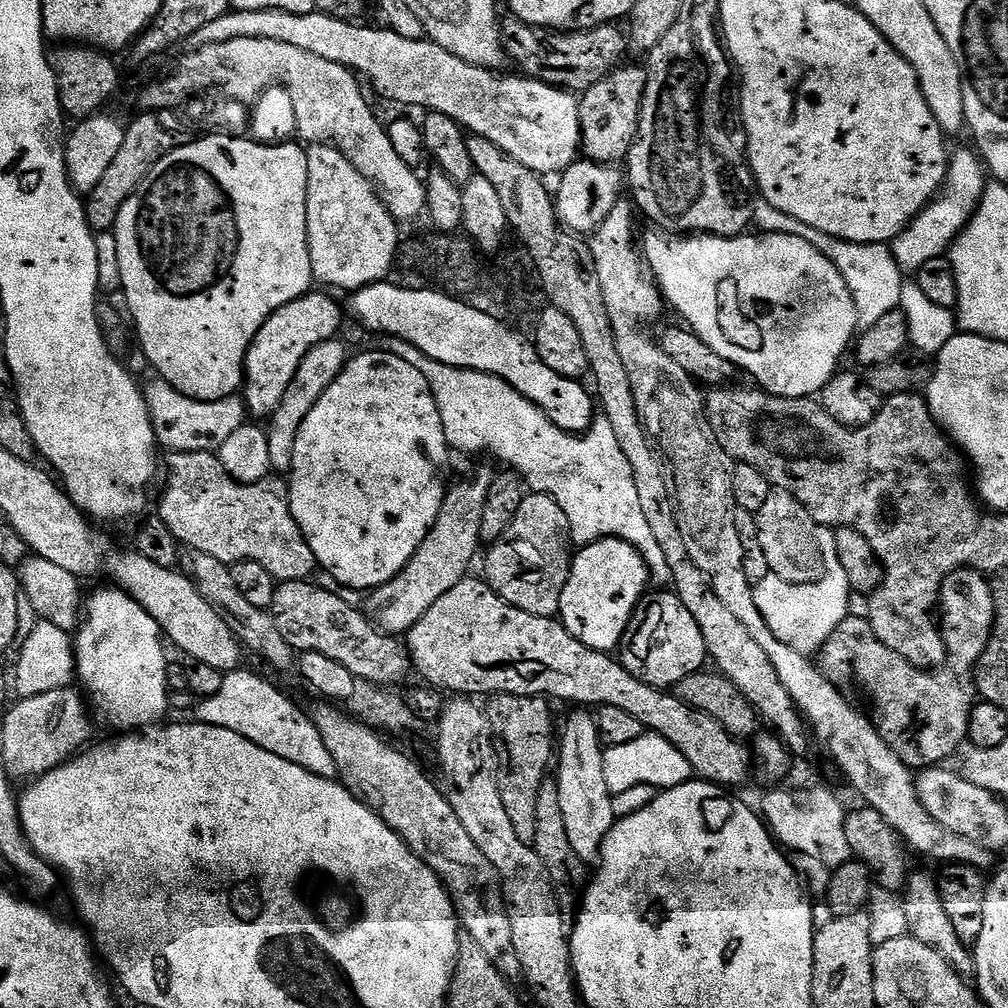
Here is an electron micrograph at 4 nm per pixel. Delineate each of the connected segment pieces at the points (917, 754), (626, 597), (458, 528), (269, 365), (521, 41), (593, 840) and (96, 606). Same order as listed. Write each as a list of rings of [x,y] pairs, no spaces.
[[[960,569],[948,575],[941,584],[938,604],[940,629],[947,655],[942,668],[915,668],[910,662],[906,662],[906,658],[884,646],[867,620],[853,615],[841,622],[818,653],[818,667],[829,680],[857,680],[866,691],[876,692],[872,698],[880,709],[877,710],[876,716],[874,715],[874,723],[880,729],[880,735],[884,737],[890,750],[897,752],[904,765],[913,770],[943,765],[966,744],[972,707],[978,703],[976,667],[985,654],[986,646],[989,645],[996,621],[996,607],[989,580],[976,569]]]
[[[609,538],[585,544],[572,557],[572,569],[562,590],[558,619],[578,642],[590,646],[590,650],[615,653],[649,584],[646,562],[630,542]]]
[[[480,468],[465,484],[456,484],[453,488],[451,485],[445,491],[444,501],[438,510],[436,525],[426,534],[426,538],[422,542],[422,546],[418,546],[414,558],[410,558],[408,565],[393,580],[375,589],[367,597],[366,615],[380,631],[387,632],[389,636],[403,637],[420,621],[422,614],[426,614],[426,610],[430,610],[430,606],[434,606],[434,602],[438,602],[438,598],[442,598],[442,594],[454,590],[454,586],[458,586],[458,582],[462,582],[469,575],[468,567],[471,566],[476,551],[482,548],[480,538],[482,510],[486,510],[486,494],[490,490],[493,479],[494,472],[488,468]]]
[[[309,291],[307,296],[300,296],[294,302],[282,306],[258,330],[254,342],[248,347],[248,357],[244,360],[246,383],[242,388],[242,399],[248,405],[253,417],[271,418],[282,402],[282,394],[294,382],[302,358],[310,354],[316,346],[327,340],[337,339],[340,327],[346,320],[346,312],[332,296],[324,292]]]
[[[508,18],[502,24],[502,43],[509,61],[517,64],[525,77],[544,84],[582,94],[597,84],[621,63],[630,40],[625,29],[615,23],[603,24],[588,32],[554,32],[547,28],[531,28],[518,19]]]
[[[576,710],[565,722],[564,733],[561,736],[559,733],[558,736],[560,773],[555,773],[554,779],[558,786],[558,802],[562,806],[562,818],[566,822],[570,846],[574,846],[574,854],[578,854],[578,858],[585,862],[595,861],[599,857],[602,842],[618,819],[612,809],[614,793],[606,786],[604,749],[593,713]]]
[[[107,586],[101,592],[96,592],[86,600],[86,615],[74,636],[76,650],[76,671],[78,680],[85,684],[83,687],[96,695],[94,708],[104,712],[108,724],[112,728],[121,728],[124,734],[132,734],[137,730],[147,730],[159,725],[168,712],[170,691],[167,684],[167,668],[170,656],[164,653],[166,637],[161,632],[158,622],[146,614],[146,610],[126,593],[115,586]]]

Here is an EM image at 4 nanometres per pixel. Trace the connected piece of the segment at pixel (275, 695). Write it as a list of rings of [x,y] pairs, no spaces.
[[[244,671],[227,673],[222,690],[197,703],[200,705],[195,719],[222,730],[234,730],[234,734],[242,734],[242,738],[254,742],[254,746],[262,746],[262,750],[270,750],[270,754],[278,754],[278,758],[286,758],[286,762],[294,762],[294,766],[302,766],[302,770],[310,770],[310,774],[318,774],[318,778],[336,780],[334,757],[326,750],[326,742],[322,742],[322,734],[311,715],[304,713],[286,693],[279,692],[258,673]]]

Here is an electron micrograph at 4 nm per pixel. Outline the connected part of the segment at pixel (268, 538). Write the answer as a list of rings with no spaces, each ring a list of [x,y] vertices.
[[[173,452],[167,458],[169,459],[168,477],[164,480],[164,493],[160,496],[160,512],[158,512],[158,516],[159,519],[166,522],[166,526],[170,526],[174,538],[180,541],[184,548],[202,550],[202,554],[211,554],[213,558],[218,558],[218,562],[229,566],[242,562],[243,560],[258,562],[258,566],[266,566],[266,570],[270,570],[270,574],[278,582],[285,580],[308,580],[317,571],[318,565],[314,558],[314,550],[310,550],[310,546],[306,542],[306,538],[302,534],[298,522],[294,522],[294,518],[292,517],[290,502],[288,501],[288,486],[283,479],[269,478],[257,484],[239,484],[237,480],[230,478],[230,474],[226,474],[219,455],[211,452]]]

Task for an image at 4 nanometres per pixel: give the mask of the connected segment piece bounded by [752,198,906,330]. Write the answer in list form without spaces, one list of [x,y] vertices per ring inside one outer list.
[[[760,198],[752,205],[752,218],[761,233],[777,232],[778,234],[790,234],[794,238],[803,238],[810,242],[814,250],[826,254],[838,266],[842,278],[846,278],[846,286],[850,286],[850,294],[854,294],[854,306],[858,310],[858,325],[861,329],[874,326],[874,322],[886,318],[886,314],[897,311],[902,298],[902,288],[905,277],[892,256],[891,247],[888,244],[859,244],[858,242],[846,242],[834,238],[830,234],[822,234],[822,230],[814,230],[814,226],[806,226],[806,222],[798,222],[798,218],[790,218],[790,214],[782,214],[770,202]]]

